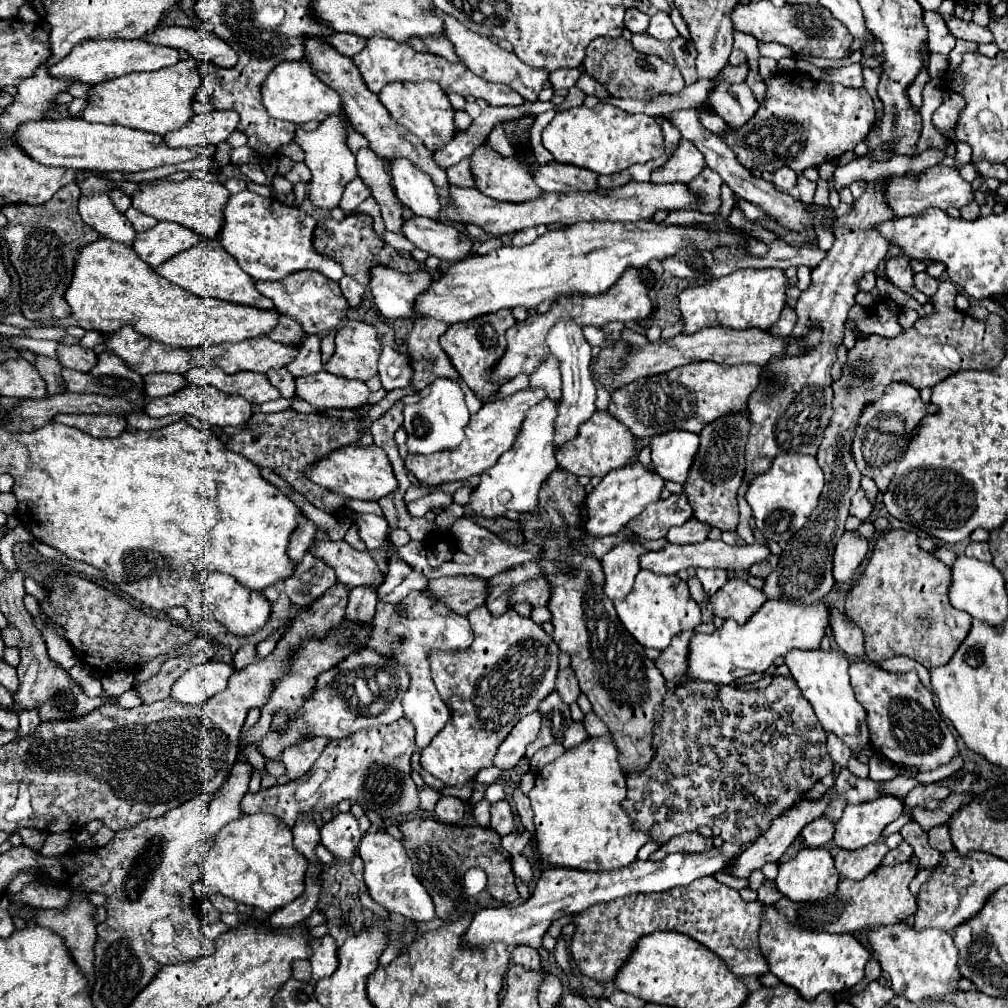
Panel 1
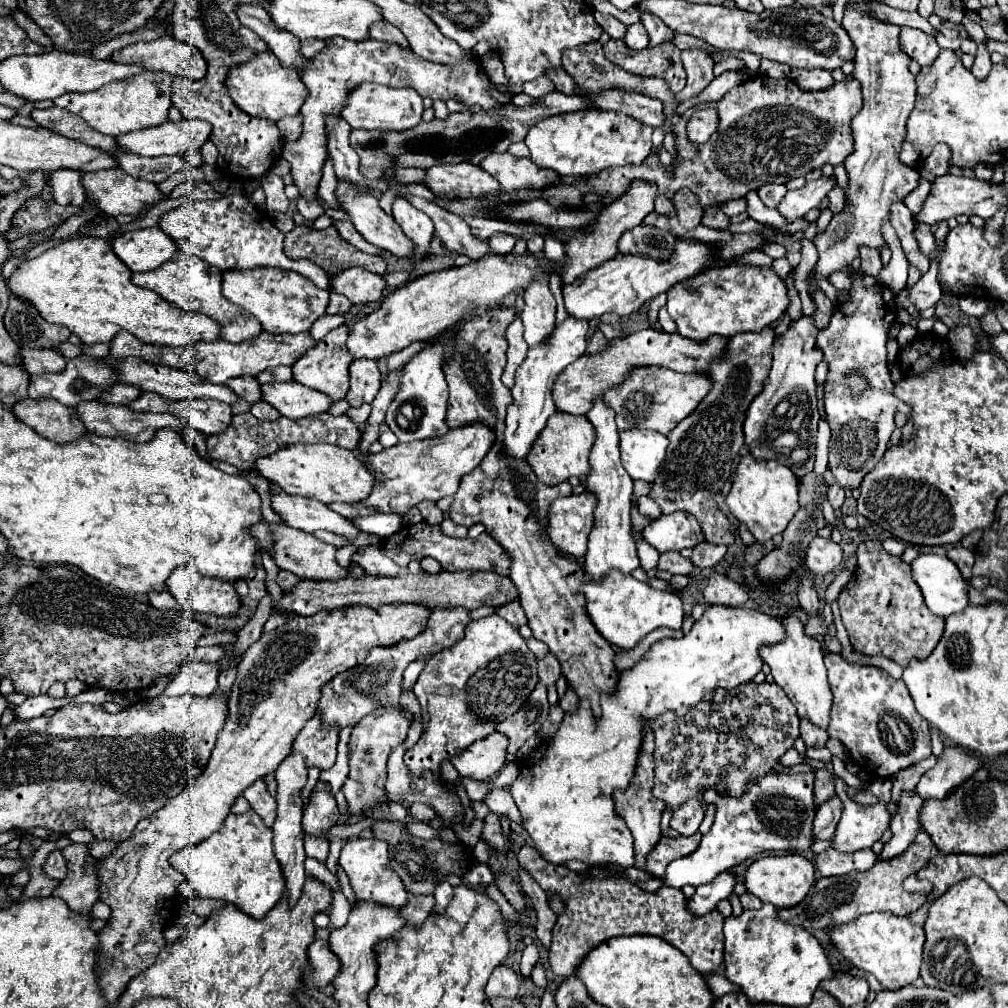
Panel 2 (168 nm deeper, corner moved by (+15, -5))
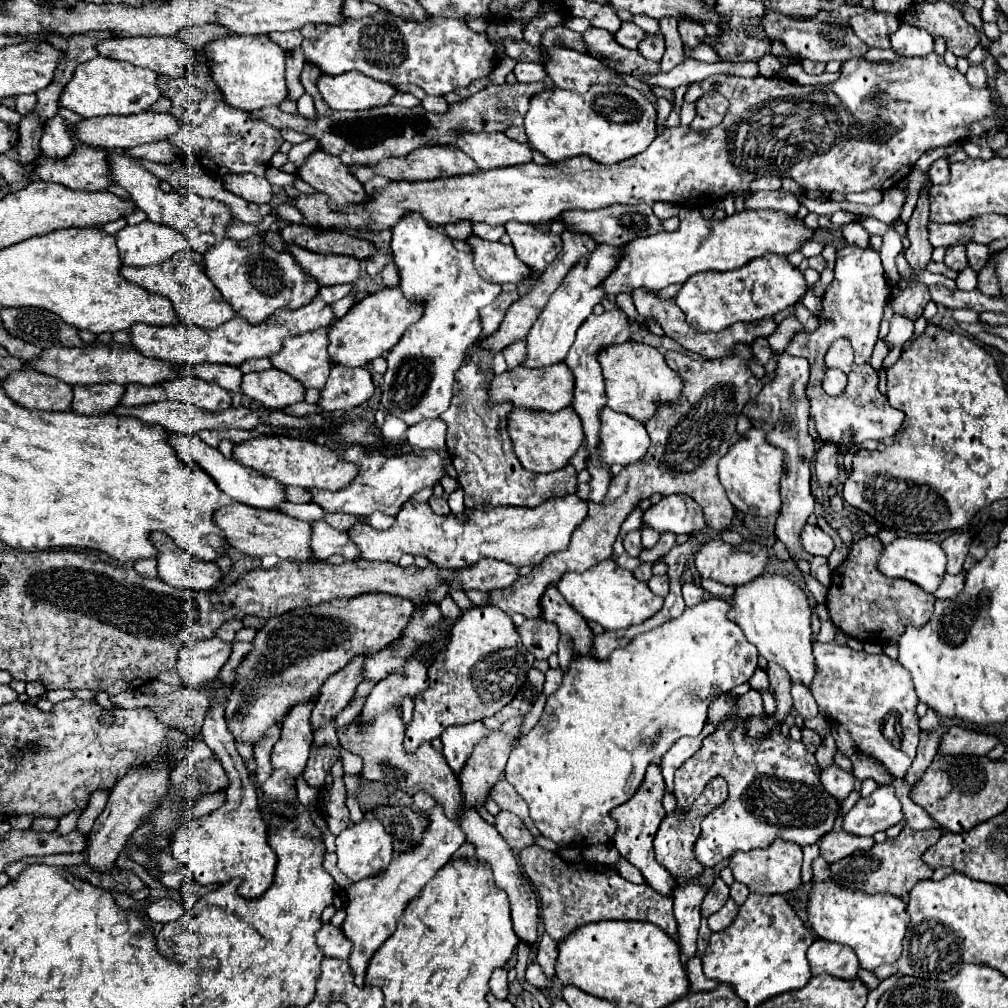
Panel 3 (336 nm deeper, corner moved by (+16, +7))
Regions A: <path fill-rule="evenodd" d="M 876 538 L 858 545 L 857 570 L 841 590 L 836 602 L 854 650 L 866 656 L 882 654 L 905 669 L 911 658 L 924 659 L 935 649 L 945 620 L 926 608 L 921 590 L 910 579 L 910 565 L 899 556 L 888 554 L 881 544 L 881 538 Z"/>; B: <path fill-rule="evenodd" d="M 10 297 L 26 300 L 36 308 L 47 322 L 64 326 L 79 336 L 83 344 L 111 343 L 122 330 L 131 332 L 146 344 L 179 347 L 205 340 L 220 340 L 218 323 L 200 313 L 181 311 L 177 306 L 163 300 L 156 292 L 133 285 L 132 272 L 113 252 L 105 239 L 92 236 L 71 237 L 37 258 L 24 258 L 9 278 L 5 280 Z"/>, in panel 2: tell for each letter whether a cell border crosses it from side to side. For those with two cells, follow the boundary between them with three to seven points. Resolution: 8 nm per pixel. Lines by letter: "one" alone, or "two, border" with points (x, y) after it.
A: one
B: one

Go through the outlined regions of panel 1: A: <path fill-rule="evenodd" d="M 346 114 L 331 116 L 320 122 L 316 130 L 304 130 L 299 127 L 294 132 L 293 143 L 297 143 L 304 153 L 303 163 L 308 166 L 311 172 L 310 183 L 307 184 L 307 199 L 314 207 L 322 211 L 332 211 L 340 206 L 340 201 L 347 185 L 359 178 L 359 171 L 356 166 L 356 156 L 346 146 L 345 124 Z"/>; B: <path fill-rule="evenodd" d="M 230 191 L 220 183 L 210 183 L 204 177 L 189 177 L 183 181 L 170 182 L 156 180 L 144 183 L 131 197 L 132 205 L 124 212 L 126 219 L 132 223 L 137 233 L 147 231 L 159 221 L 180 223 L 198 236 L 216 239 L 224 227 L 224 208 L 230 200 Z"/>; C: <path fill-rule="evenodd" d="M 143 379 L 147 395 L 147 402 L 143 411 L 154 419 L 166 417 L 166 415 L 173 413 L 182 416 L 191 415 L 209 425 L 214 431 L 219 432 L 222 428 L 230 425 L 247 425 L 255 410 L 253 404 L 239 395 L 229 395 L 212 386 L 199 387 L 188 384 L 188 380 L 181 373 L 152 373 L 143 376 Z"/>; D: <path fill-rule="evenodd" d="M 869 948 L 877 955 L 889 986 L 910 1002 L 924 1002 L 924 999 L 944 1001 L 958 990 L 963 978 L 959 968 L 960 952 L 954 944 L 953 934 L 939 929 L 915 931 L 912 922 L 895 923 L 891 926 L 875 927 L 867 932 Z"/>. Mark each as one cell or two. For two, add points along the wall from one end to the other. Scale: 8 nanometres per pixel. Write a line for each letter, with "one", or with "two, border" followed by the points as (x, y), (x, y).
A: one
B: two, border (131, 206), (152, 216), (157, 221)
C: two, border (189, 384), (180, 388), (175, 393), (147, 400)
D: one

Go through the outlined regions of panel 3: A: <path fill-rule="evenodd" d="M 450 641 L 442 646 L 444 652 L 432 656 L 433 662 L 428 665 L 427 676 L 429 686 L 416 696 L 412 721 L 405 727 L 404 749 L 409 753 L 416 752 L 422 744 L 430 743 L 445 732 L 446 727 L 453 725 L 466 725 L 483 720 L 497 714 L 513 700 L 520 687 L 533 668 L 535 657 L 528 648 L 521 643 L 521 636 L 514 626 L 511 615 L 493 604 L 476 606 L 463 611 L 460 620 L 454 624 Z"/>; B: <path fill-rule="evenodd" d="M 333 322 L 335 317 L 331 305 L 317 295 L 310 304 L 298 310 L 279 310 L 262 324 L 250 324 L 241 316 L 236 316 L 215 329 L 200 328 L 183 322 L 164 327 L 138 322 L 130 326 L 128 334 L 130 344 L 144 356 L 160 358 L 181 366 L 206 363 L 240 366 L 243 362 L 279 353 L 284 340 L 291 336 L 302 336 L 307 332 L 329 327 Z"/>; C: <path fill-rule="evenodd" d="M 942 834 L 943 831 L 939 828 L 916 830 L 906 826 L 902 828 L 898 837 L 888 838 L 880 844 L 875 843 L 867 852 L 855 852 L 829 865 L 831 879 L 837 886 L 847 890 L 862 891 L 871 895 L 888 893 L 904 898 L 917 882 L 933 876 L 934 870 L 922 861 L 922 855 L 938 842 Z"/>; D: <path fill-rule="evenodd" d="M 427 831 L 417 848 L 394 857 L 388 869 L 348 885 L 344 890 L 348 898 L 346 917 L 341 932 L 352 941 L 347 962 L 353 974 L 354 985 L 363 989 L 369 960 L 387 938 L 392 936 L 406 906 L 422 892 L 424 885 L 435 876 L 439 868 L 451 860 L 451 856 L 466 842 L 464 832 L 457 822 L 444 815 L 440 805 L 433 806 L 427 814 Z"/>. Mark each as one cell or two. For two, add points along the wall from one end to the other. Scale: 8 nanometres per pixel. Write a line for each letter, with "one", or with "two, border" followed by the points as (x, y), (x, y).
A: one
B: one
C: one
D: one

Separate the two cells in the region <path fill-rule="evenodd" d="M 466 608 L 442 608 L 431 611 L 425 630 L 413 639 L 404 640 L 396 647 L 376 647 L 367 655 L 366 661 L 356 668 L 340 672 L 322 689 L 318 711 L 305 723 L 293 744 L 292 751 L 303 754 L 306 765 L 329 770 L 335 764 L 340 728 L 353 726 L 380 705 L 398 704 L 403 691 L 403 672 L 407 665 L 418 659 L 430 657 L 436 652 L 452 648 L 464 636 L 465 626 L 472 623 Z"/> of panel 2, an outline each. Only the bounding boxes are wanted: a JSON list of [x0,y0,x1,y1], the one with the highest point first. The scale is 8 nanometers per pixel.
[[318,608,472,728],[292,712,340,770]]

